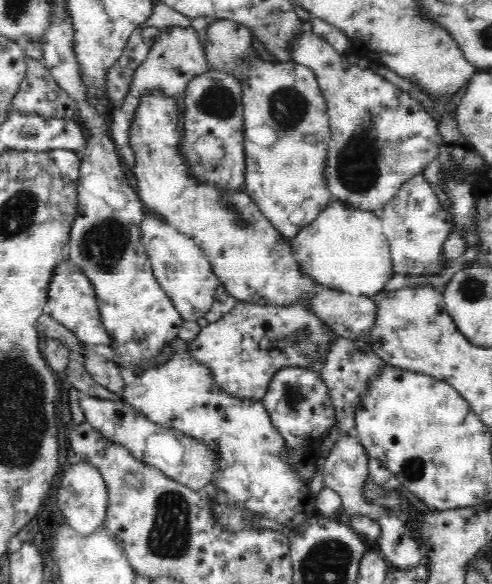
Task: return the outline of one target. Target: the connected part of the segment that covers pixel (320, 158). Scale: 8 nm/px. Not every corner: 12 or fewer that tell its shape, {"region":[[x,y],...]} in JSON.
{"region":[[204,34],[242,86],[245,192],[292,239],[329,205],[327,101],[308,66]]}

